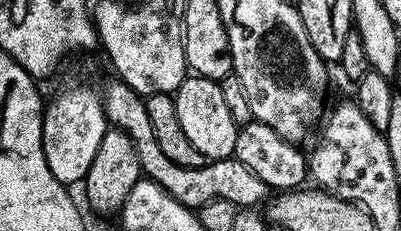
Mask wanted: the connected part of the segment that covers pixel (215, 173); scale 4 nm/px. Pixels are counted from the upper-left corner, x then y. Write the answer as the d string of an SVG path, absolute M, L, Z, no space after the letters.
M112 79L112 82L102 89L102 100L109 126L130 135L138 151L141 174L147 180L158 183L158 187L166 190L187 209L200 211L217 201L228 201L241 209L250 209L269 200L268 185L262 183L262 179L258 179L258 175L254 175L254 171L250 171L250 167L246 167L246 163L242 163L234 155L221 161L208 161L202 167L178 167L178 163L166 159L166 155L162 155L162 147L158 147L158 139L154 139L154 127L150 127L144 98L134 92L126 82Z

